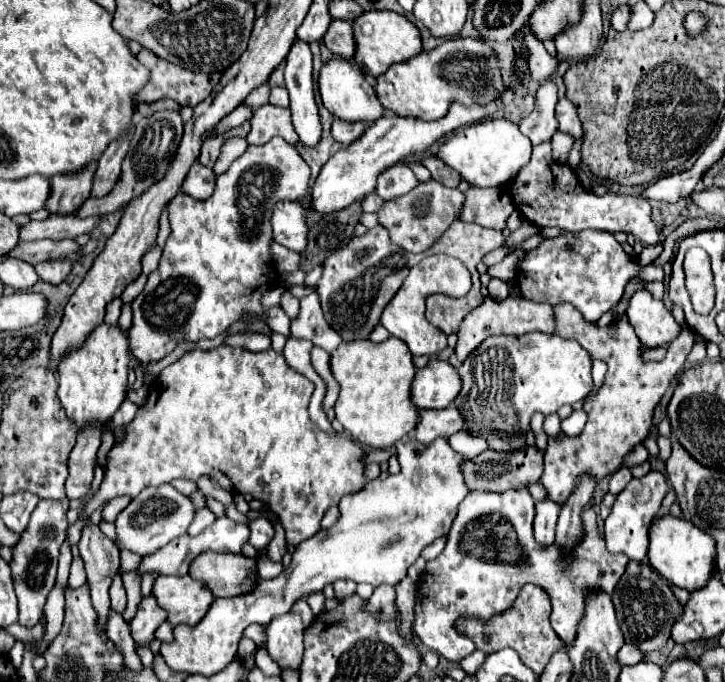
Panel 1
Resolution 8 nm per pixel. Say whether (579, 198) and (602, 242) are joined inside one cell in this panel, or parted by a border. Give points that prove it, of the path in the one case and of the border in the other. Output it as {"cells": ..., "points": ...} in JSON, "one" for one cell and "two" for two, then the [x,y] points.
{"cells":"two","points":[[565,232],[578,233],[583,232],[587,229],[592,229],[597,231],[606,231],[609,233],[613,233]]}

